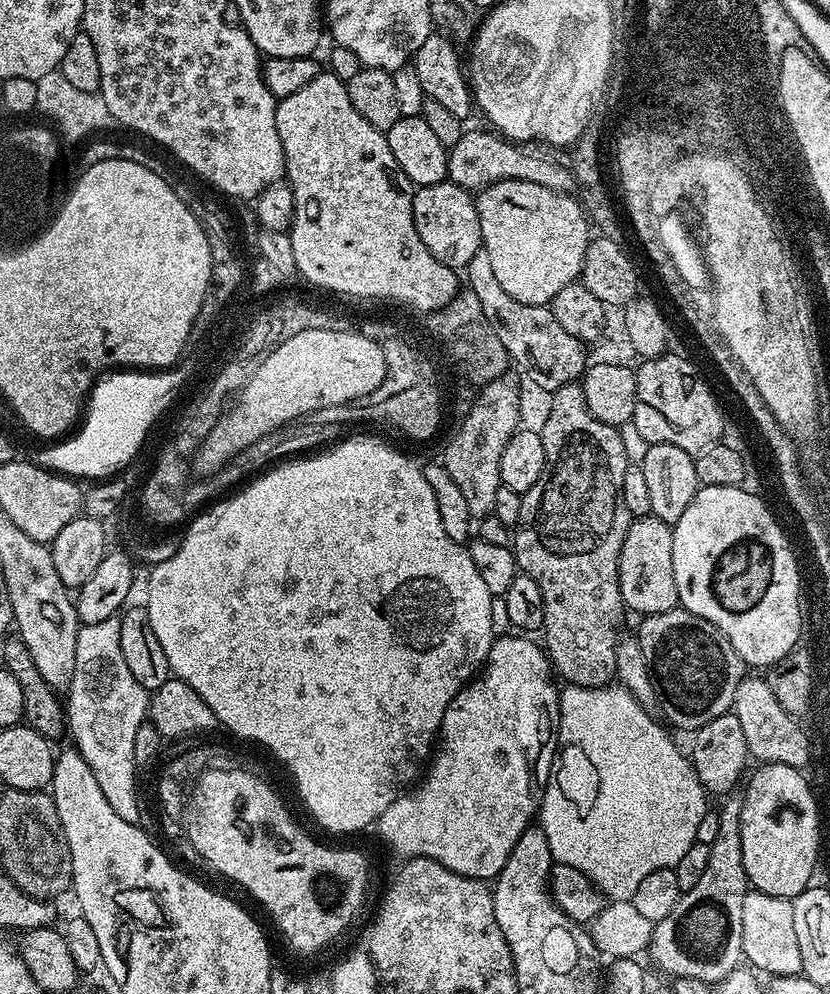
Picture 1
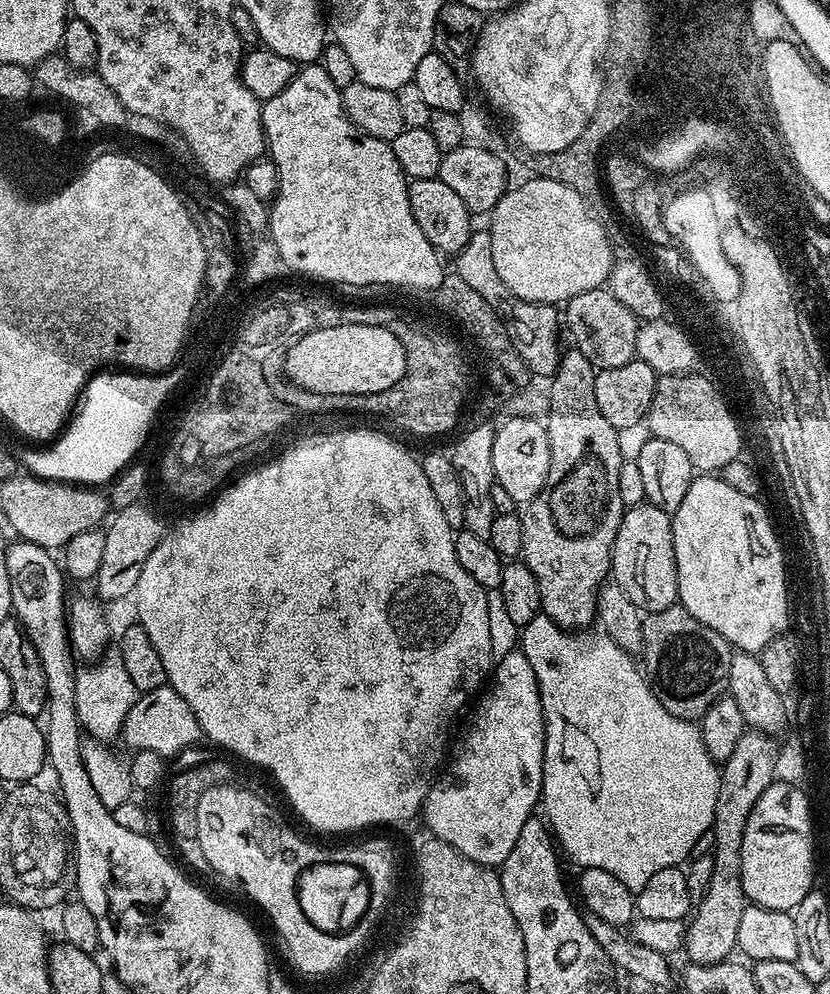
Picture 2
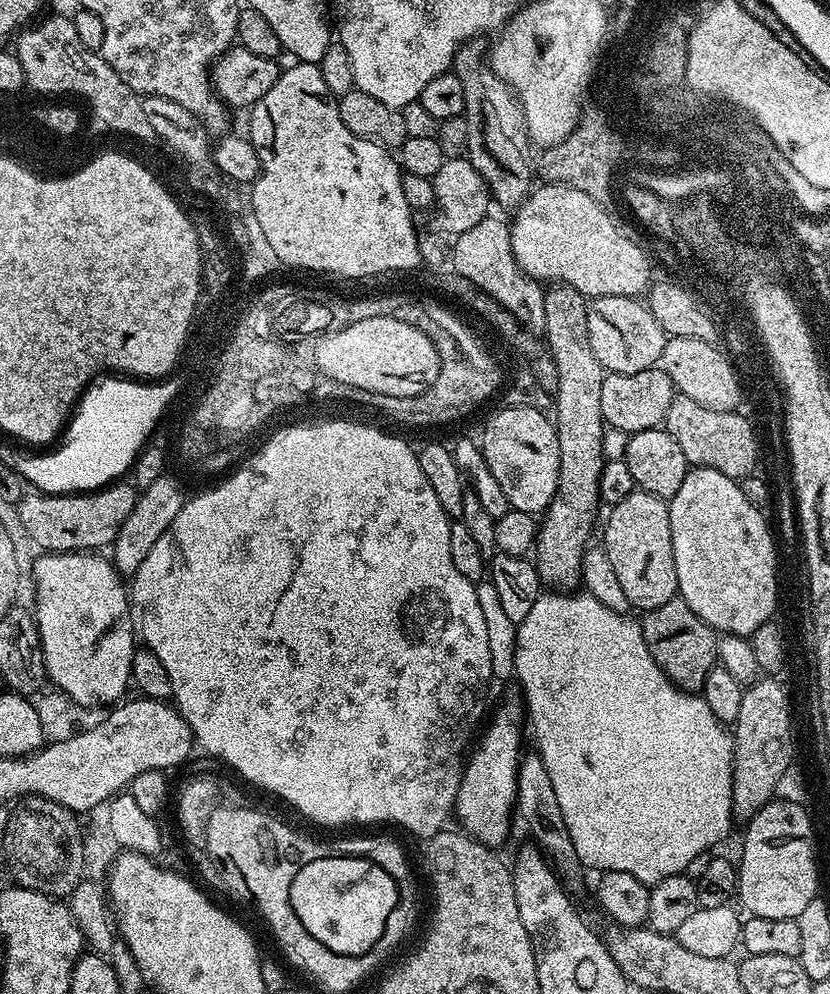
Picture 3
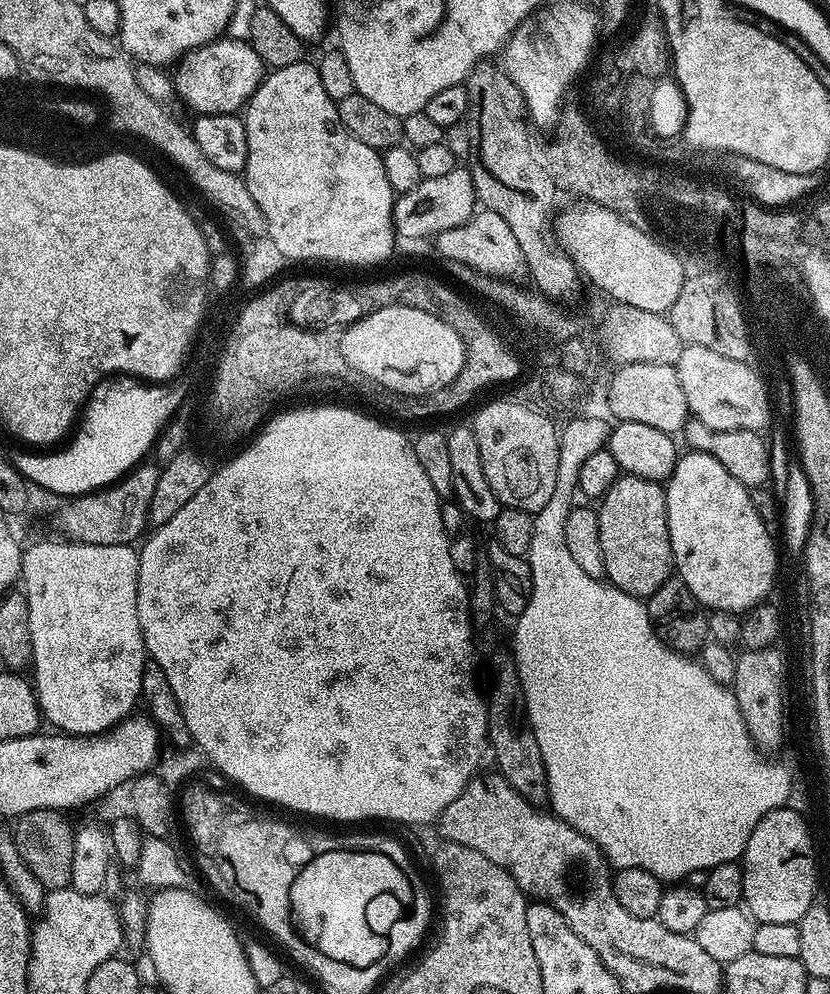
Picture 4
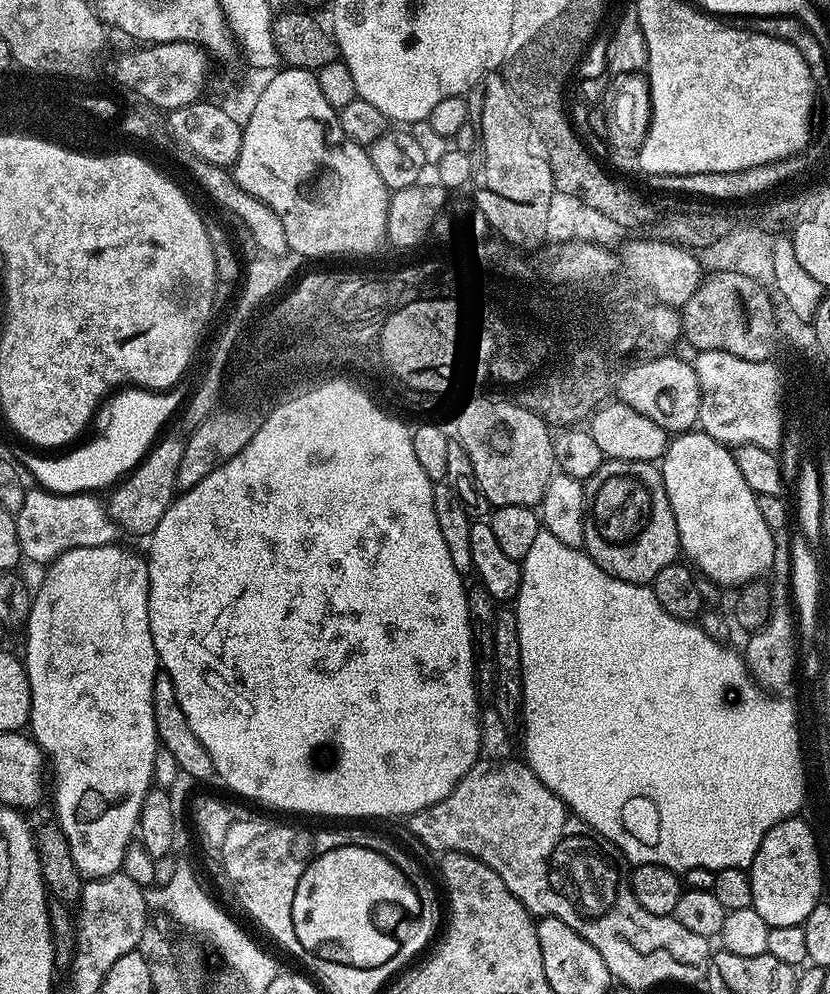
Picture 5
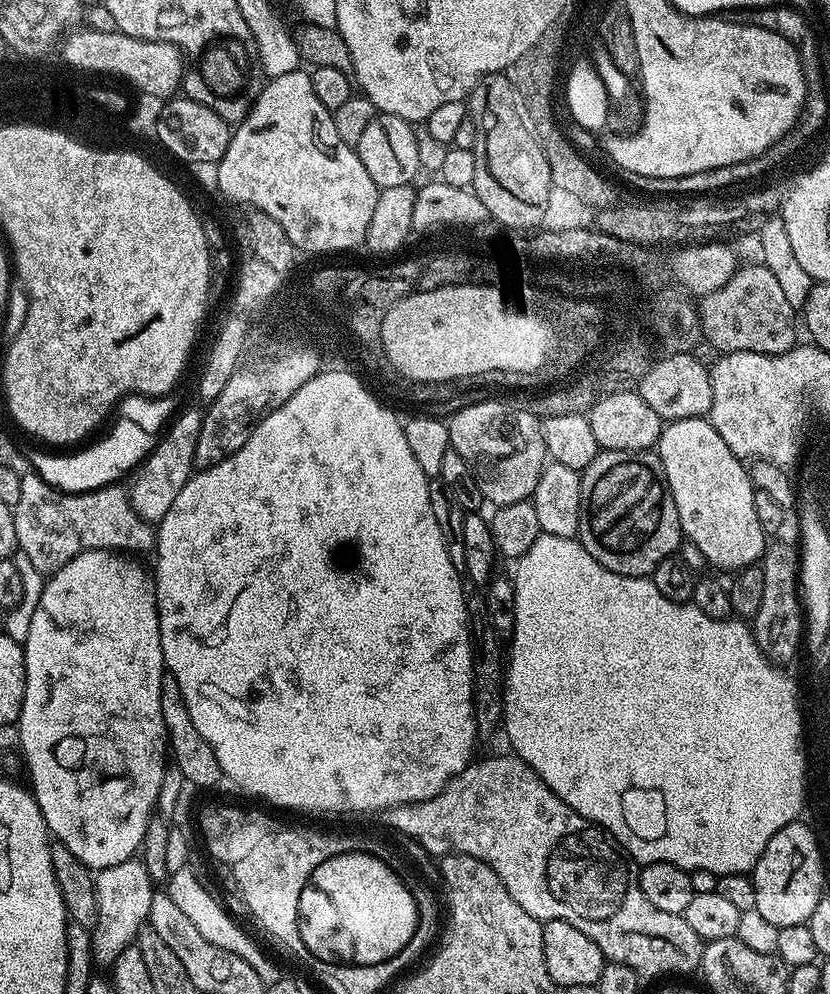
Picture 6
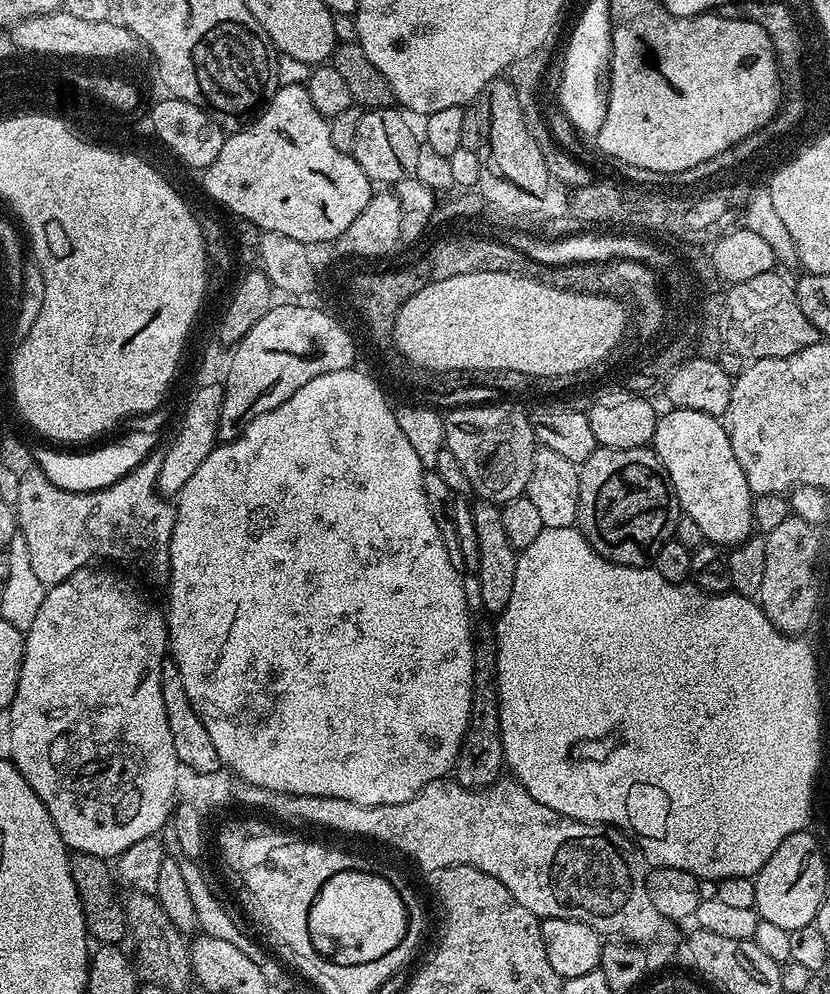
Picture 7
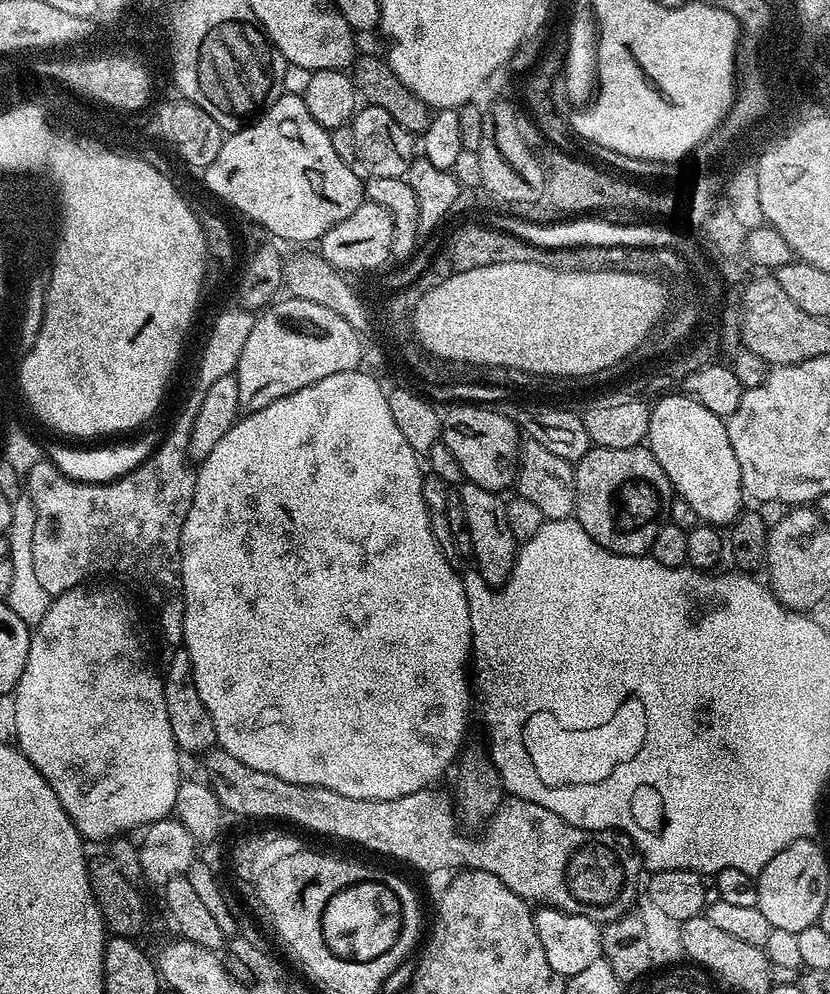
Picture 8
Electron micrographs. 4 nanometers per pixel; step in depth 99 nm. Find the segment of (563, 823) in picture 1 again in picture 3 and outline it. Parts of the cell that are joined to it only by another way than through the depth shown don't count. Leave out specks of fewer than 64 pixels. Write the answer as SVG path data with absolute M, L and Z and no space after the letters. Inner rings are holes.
M548 590L540 595L534 602L530 614L526 614L526 618L515 629L516 632L516 676L520 679L520 688L524 691L522 695L522 703L526 709L527 719L532 720L532 732L536 735L535 751L539 753L542 762L545 763L546 771L550 774L551 785L558 796L558 805L562 808L562 816L565 818L567 830L570 832L570 839L574 842L574 848L578 852L578 858L581 859L585 869L599 870L600 872L613 872L614 870L622 870L622 874L634 874L634 878L638 878L638 882L649 886L662 882L662 878L670 878L678 876L689 871L688 867L703 854L707 848L712 848L720 839L723 838L724 832L728 832L734 825L734 817L732 815L732 732L725 725L721 724L718 718L714 718L714 710L710 710L710 706L706 703L703 695L693 694L684 691L683 688L677 688L675 684L669 680L668 676L658 666L658 662L654 662L654 658L650 654L650 650L644 641L644 635L637 621L631 620L631 615L615 612L610 606L600 604L598 598L589 596L583 590L576 590L569 594L564 590Z

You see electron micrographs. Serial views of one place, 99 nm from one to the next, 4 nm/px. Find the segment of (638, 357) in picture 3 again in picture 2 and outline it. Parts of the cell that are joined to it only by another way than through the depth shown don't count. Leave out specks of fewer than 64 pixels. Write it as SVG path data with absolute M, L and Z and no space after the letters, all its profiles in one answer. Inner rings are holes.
M595 288L575 295L564 306L564 322L579 351L601 368L626 365L635 357L640 322L628 307L614 298L606 288Z

